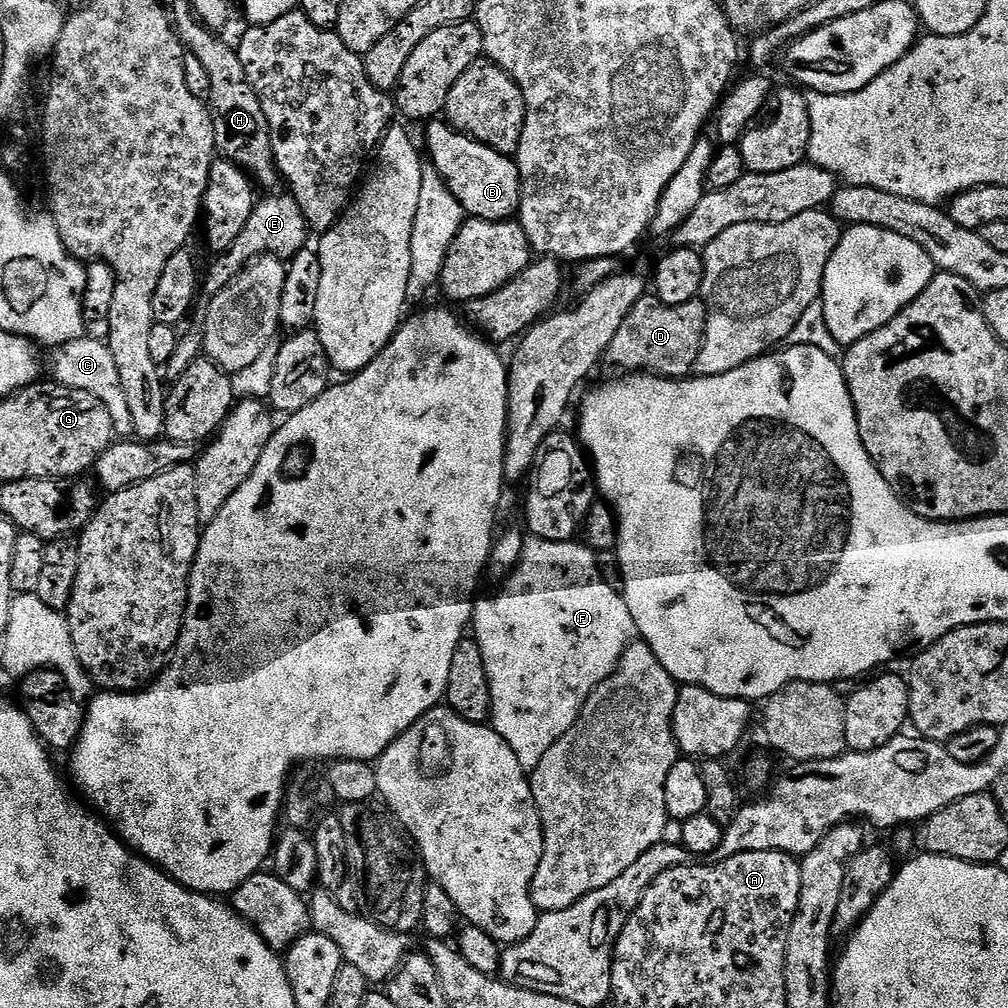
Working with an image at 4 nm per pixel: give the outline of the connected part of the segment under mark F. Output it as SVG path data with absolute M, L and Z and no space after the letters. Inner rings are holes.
M529 539L522 550L520 561L516 563L516 567L511 575L505 579L509 580L501 586L500 593L497 596L488 596L485 600L484 597L477 599L476 606L472 610L470 628L474 633L478 646L481 648L482 662L485 663L485 672L491 690L491 727L495 728L499 735L515 751L519 764L527 772L535 769L554 742L562 734L566 734L566 730L570 730L570 726L574 726L574 722L580 716L580 712L590 698L591 692L595 690L595 687L600 682L614 674L623 652L638 636L634 614L630 614L630 606L626 606L621 589L617 585L615 588L614 585L608 584L607 578L600 573L600 564L596 559L598 559L597 553L584 542L573 542L570 540L554 542L553 540Z

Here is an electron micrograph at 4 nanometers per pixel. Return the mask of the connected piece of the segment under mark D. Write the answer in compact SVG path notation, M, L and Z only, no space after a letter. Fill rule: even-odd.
M645 294L622 322L614 342L610 342L607 363L620 368L616 370L647 370L658 376L691 377L704 345L707 325L708 307L703 300L697 298L670 306L654 294Z

